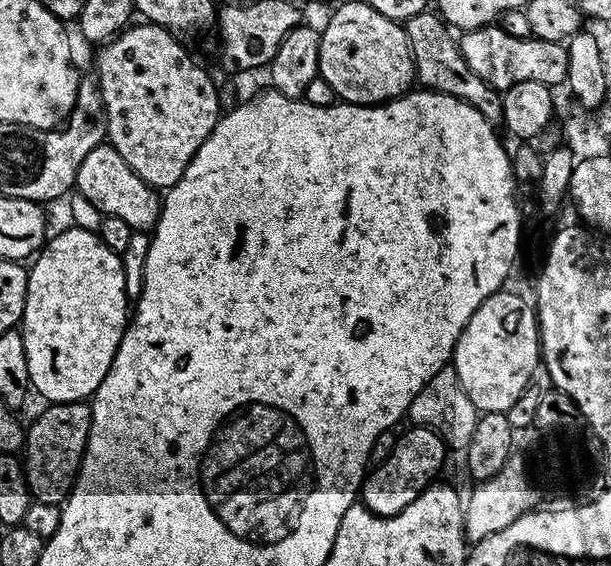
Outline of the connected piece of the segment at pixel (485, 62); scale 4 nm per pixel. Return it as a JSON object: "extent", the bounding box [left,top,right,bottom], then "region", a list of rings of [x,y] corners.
{"extent":[458,24,567,92],"region":[[[498,24],[479,27],[466,31],[458,39],[461,56],[465,56],[465,64],[481,76],[494,90],[500,92],[513,88],[513,84],[521,84],[525,80],[537,80],[552,88],[567,81],[567,47],[561,42],[541,40],[534,36],[517,39],[503,31]]]}

